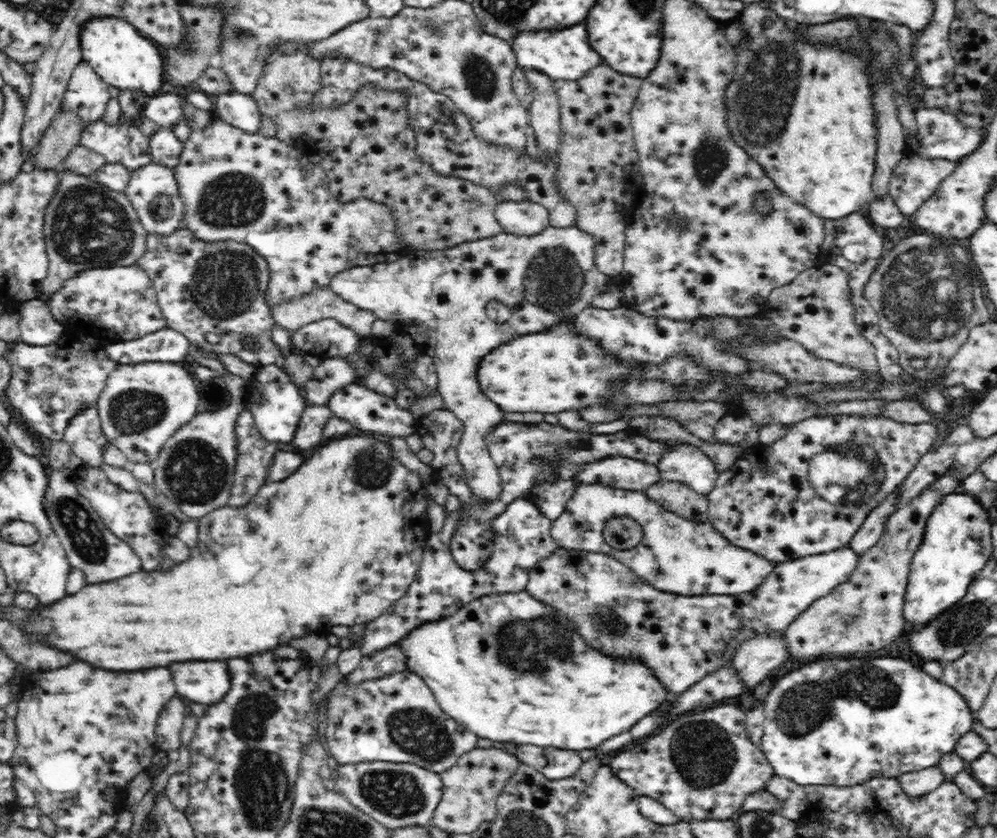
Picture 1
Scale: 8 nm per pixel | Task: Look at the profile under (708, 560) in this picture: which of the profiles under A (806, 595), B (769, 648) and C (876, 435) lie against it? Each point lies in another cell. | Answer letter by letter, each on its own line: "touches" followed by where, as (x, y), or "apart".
A: touches (656, 587)
B: apart
C: touches (738, 546)

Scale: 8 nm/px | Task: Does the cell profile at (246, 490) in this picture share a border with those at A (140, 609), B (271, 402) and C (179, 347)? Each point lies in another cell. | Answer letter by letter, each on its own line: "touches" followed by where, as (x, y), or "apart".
A: touches (249, 499)
B: touches (257, 429)
C: apart

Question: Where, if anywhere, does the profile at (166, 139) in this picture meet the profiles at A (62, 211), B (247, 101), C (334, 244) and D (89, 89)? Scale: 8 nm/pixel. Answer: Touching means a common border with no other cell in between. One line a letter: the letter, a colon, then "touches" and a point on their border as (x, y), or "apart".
A: apart
B: apart
C: touches (178, 157)
D: apart

